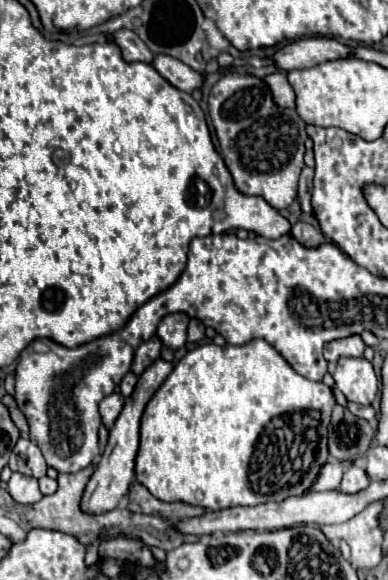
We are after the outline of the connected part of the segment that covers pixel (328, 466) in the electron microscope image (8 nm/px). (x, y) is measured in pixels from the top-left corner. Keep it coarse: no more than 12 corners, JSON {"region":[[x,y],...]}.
{"region":[[349,461],[325,463],[309,491],[339,489]]}

